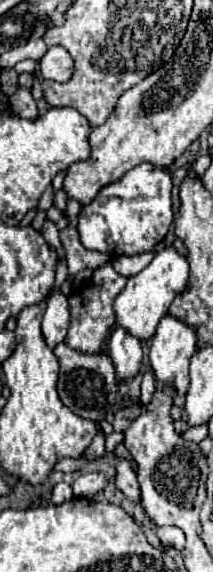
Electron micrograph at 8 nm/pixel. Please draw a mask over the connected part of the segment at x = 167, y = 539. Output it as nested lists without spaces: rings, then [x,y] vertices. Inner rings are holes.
[[[162,526],[158,528],[158,538],[164,546],[170,546],[170,548],[176,548],[176,550],[182,550],[186,540],[184,540],[184,532],[180,528],[174,528],[174,526]]]

